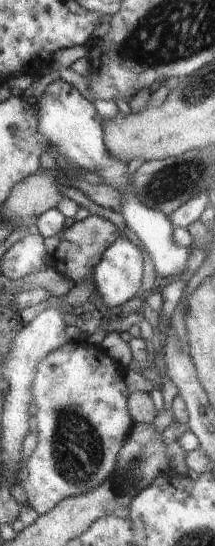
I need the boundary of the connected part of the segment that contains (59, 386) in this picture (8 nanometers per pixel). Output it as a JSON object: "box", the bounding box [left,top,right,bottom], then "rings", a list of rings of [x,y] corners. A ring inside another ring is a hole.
{"box":[19,340,134,514],"rings":[[[68,340],[32,368],[35,369],[35,378],[31,383],[31,403],[38,409],[31,417],[31,425],[37,433],[37,444],[26,461],[28,475],[19,484],[28,497],[26,505],[36,509],[39,514],[45,514],[66,498],[84,495],[106,481],[116,467],[117,455],[127,441],[134,421],[127,406],[129,391],[123,370],[100,345]]]}

